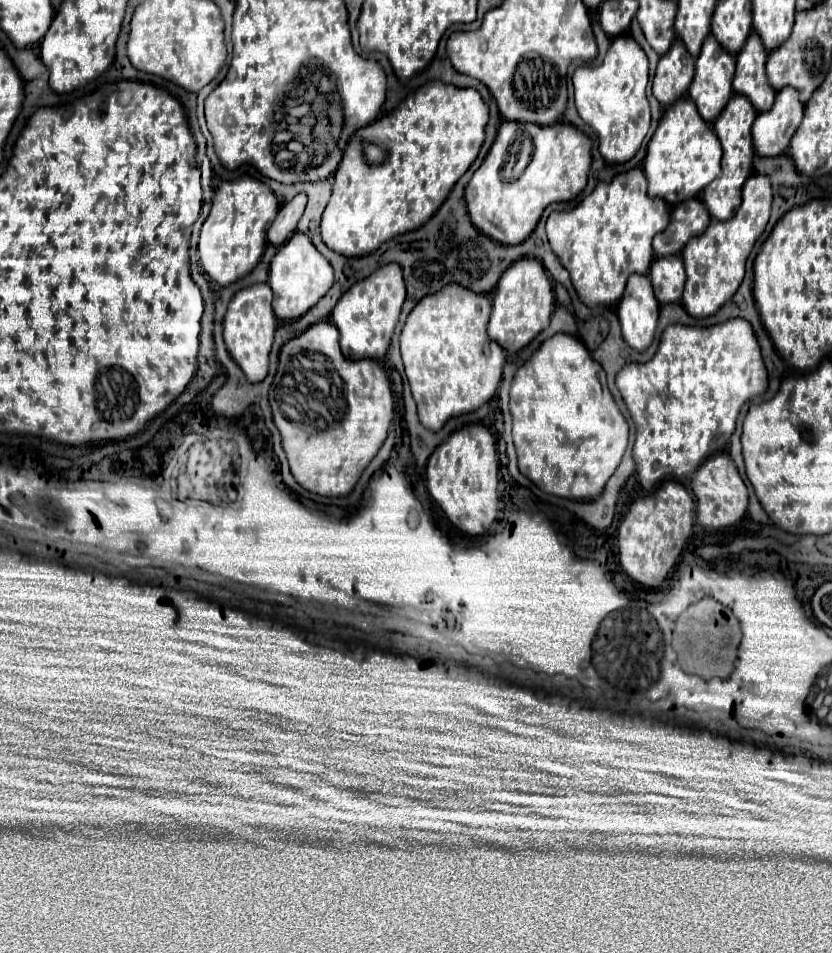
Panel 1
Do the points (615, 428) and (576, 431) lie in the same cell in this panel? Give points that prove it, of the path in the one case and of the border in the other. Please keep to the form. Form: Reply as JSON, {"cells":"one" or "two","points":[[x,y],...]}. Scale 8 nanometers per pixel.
{"cells":"one","points":[[616,430],[608,431]]}

